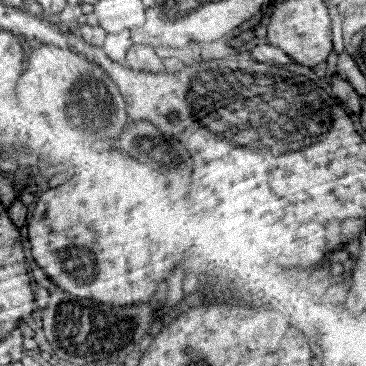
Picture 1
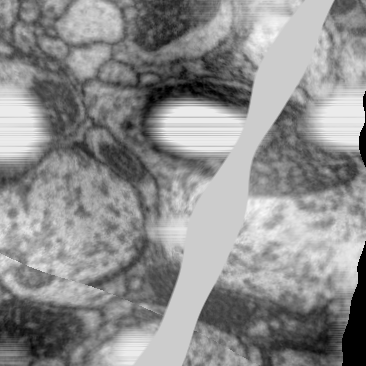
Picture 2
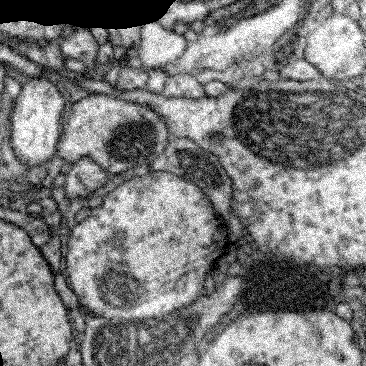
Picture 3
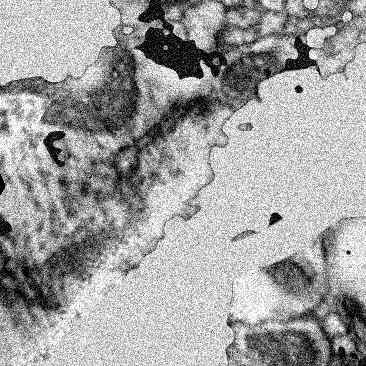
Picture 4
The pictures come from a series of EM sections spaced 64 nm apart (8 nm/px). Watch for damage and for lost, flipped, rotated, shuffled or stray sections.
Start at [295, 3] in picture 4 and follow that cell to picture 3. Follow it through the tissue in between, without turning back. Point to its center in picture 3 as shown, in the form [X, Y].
[82, 46]

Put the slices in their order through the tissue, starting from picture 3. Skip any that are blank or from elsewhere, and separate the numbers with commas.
3, 1, 2, 4

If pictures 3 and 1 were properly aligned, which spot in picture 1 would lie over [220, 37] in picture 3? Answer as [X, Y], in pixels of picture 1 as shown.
[181, 15]

